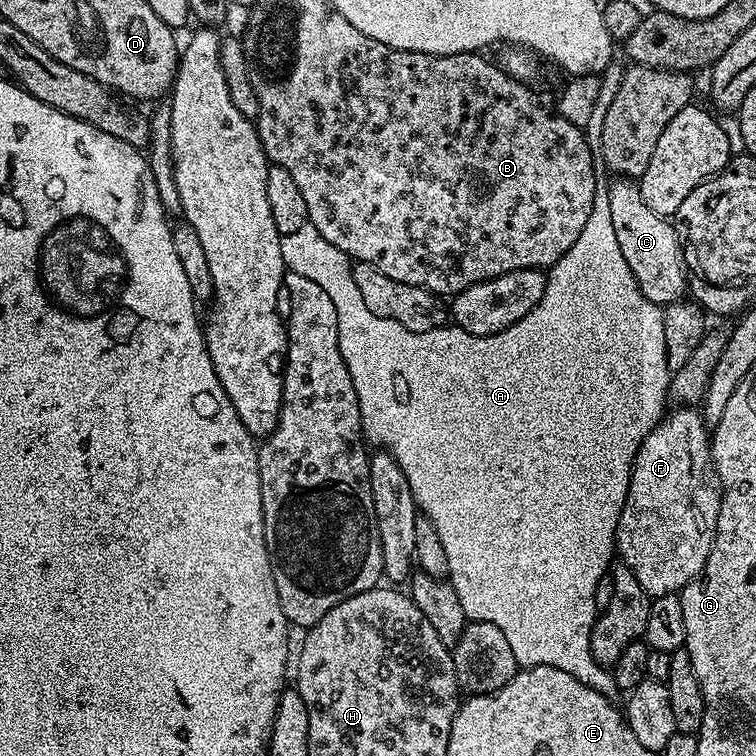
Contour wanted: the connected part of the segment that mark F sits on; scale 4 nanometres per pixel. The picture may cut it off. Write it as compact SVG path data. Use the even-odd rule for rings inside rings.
M680 406L676 408L677 412L669 411L667 415L661 419L656 428L649 434L642 446L638 450L636 460L632 463L632 477L630 478L630 486L626 494L626 502L622 506L622 514L618 518L618 526L616 527L616 546L615 551L622 559L623 567L628 568L634 574L634 578L638 578L638 586L642 586L642 590L646 590L648 595L655 598L658 596L671 596L680 593L686 585L692 580L697 579L704 571L704 563L708 561L708 555L712 552L712 546L716 542L716 519L720 513L721 493L718 491L715 483L708 484L708 476L710 480L710 465L712 464L712 449L710 447L710 428L704 423L704 417L695 407Z

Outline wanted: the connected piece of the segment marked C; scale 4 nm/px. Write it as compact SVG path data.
M616 178L613 181L612 185L607 185L606 191L610 198L614 235L618 238L618 246L622 246L622 258L626 258L626 266L630 266L642 294L661 306L673 304L675 300L685 299L688 288L688 270L684 267L684 249L680 247L675 223L669 217L654 214L654 210L650 210L650 206L646 206L640 193L639 183L628 178Z

